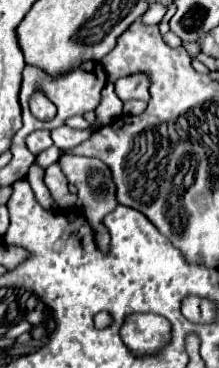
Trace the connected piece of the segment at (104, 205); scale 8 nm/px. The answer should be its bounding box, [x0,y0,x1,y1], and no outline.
[60,153,118,225]

